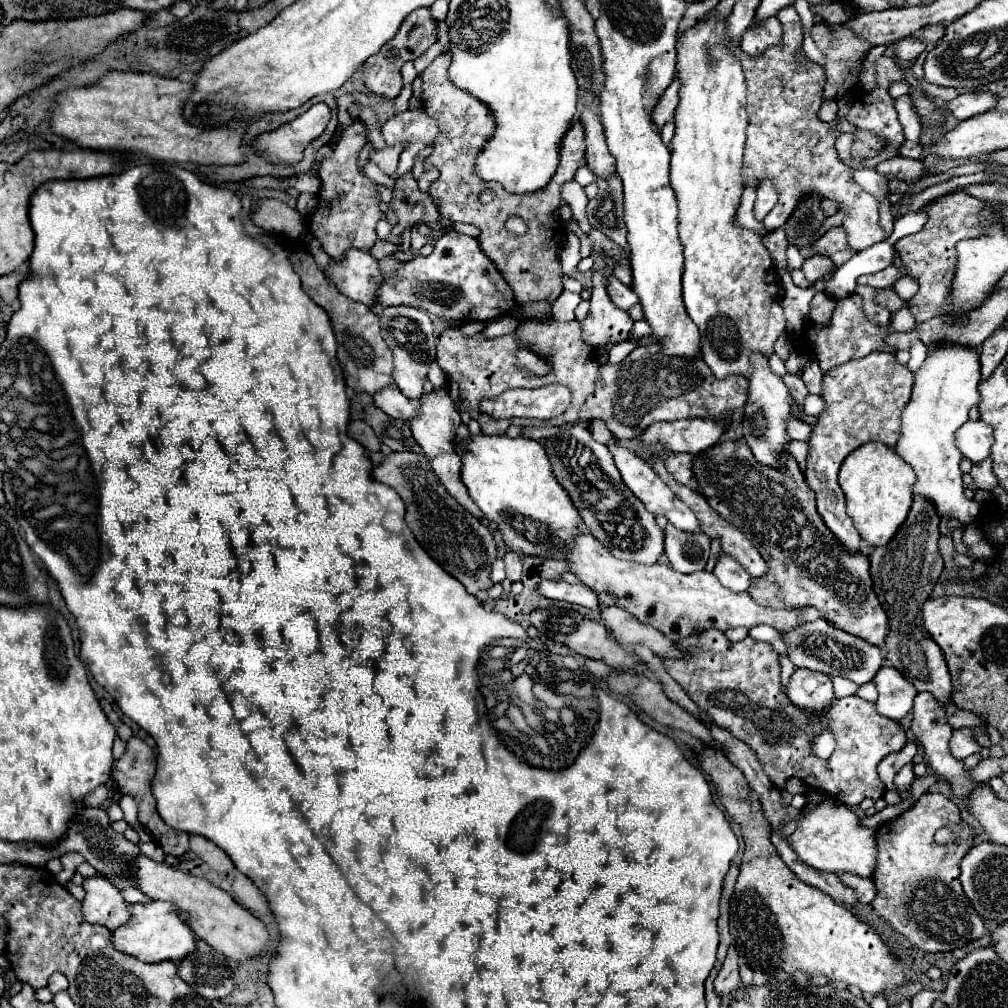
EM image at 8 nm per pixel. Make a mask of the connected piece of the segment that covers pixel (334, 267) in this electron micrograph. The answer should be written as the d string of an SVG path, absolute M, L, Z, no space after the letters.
M349 249L343 257L345 259L341 261L329 261L329 265L323 269L325 277L345 297L365 305L377 305L375 291L383 279L377 259L359 249Z

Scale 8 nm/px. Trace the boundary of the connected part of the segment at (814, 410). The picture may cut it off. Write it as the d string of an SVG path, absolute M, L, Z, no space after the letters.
M807 395L803 401L803 411L805 415L811 415L811 417L819 415L823 411L823 399L819 395Z

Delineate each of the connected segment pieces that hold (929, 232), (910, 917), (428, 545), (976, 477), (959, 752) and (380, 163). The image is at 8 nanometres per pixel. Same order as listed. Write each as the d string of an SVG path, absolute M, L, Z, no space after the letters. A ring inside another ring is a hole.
M963 191L943 195L937 201L927 205L929 221L925 223L925 227L919 233L907 235L899 243L895 243L895 249L899 251L901 261L907 267L907 273L911 277L915 277L917 281L921 281L919 291L909 301L909 311L913 313L917 323L933 319L939 313L951 311L947 291L949 291L953 275L955 275L955 263L957 263L955 245L961 239L969 239L969 237L979 235L979 211L983 207L985 207L983 201L971 197L971 195L963 193Z
M923 793L913 807L875 829L877 865L873 883L877 897L871 907L877 917L889 921L897 933L927 953L953 951L987 933L959 883L959 863L973 847L973 835L975 831L961 819L959 807L939 793ZM941 827L953 829L959 839L945 845L937 843L935 831Z
M393 451L381 461L381 465L373 469L373 479L393 487L401 495L407 509L405 521L411 527L419 545L449 575L461 581L471 595L493 587L489 571L497 553L491 531L447 493L447 489L433 473L431 463L429 459L425 459L425 455L413 451Z
M983 459L981 463L975 463L969 471L973 483L977 485L977 489L985 489L985 491L991 491L993 487L997 487L997 479L995 479L995 473L991 471L991 459Z
M963 727L963 729L955 729L953 735L951 735L951 753L957 757L957 759L965 759L969 757L971 753L977 753L981 747L979 743L973 739L973 731Z
M385 145L383 149L371 149L369 159L385 173L385 175L393 175L397 169L399 162L399 154L402 152L401 145Z

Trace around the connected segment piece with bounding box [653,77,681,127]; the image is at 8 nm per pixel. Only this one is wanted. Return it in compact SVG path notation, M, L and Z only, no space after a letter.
M679 77L673 79L673 83L667 87L667 91L663 93L659 105L655 107L655 113L653 113L653 119L655 119L655 125L657 127L663 127L671 117L673 117L673 111L679 103L679 87L681 87L681 81Z

